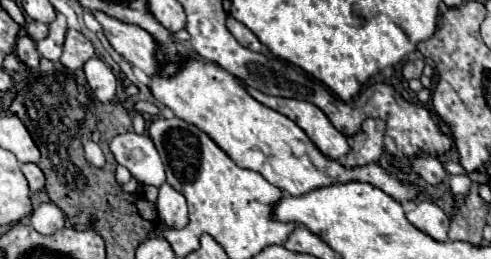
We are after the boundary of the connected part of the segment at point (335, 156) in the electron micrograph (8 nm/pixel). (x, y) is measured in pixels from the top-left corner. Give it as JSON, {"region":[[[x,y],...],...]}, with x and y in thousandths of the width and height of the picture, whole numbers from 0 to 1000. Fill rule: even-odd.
{"region":[[[501,336],[505,359],[530,390],[534,405],[582,444],[595,459],[648,568],[656,598],[664,598],[676,622],[697,622],[713,575],[705,529],[680,498],[680,483],[668,467],[668,452],[635,398],[607,390],[607,382],[578,382],[578,375],[554,375],[538,367],[513,336]]]}

